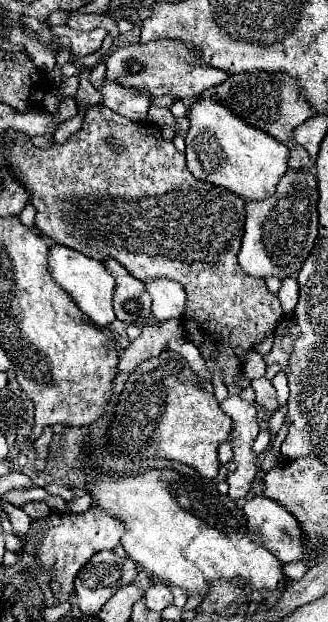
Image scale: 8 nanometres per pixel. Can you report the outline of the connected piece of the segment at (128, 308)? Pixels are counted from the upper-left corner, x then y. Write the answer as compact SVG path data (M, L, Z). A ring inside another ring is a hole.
M107 260L105 268L109 268L117 282L113 296L113 308L117 318L143 328L153 318L151 296L145 290L145 284L133 278L121 264L117 264L117 260Z

